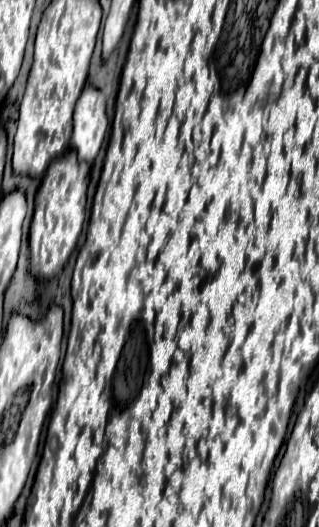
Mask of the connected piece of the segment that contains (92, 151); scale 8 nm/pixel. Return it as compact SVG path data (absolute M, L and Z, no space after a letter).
M85 85L75 105L71 137L71 145L75 147L79 161L93 163L103 145L107 127L109 119L105 113L105 95L97 87Z

